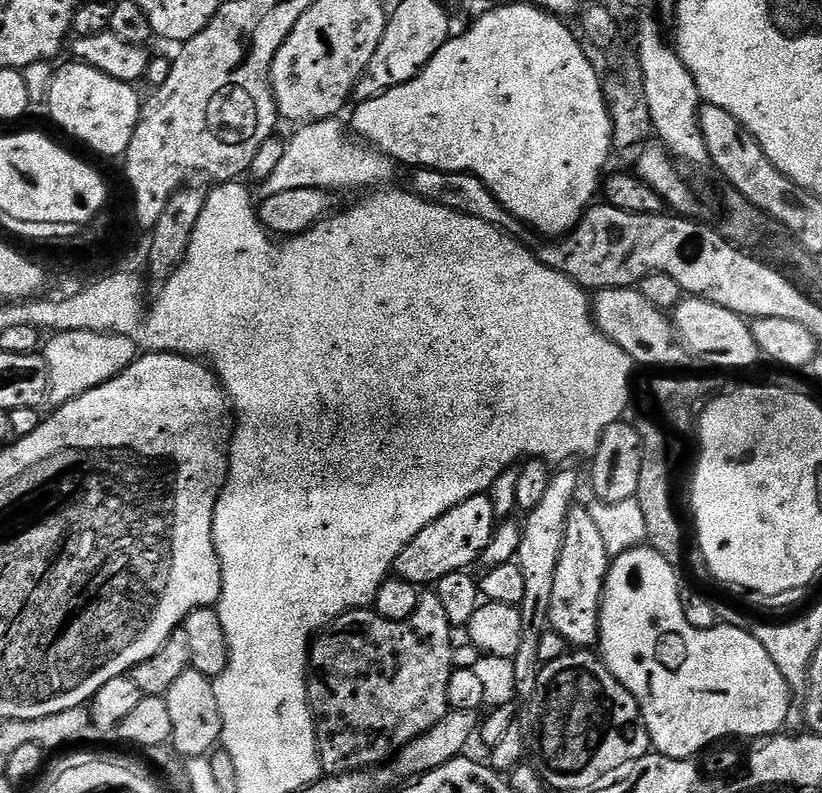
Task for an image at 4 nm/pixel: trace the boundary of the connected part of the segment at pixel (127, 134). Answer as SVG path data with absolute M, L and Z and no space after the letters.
M70 60L70 63L53 73L46 110L64 131L100 155L120 158L127 153L140 120L142 98L136 90L133 85L110 78L92 66Z

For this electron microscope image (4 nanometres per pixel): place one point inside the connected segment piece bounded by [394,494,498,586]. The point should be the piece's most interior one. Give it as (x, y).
(454, 541)

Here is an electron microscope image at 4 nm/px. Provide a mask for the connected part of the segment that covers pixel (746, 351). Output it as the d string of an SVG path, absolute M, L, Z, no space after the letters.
M685 298L674 309L674 327L680 343L693 357L701 356L716 368L752 368L762 360L758 342L754 342L751 323L743 316L726 310L726 306Z

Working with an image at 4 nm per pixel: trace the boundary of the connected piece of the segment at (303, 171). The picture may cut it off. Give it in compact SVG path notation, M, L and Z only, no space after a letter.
M333 118L317 124L303 125L297 131L300 133L293 140L287 141L288 149L286 154L282 154L282 162L278 162L278 170L274 170L274 174L270 174L266 181L267 191L273 193L299 188L372 188L375 184L382 183L388 176L389 161L377 155L371 147L353 139L346 128L344 133L340 122Z

